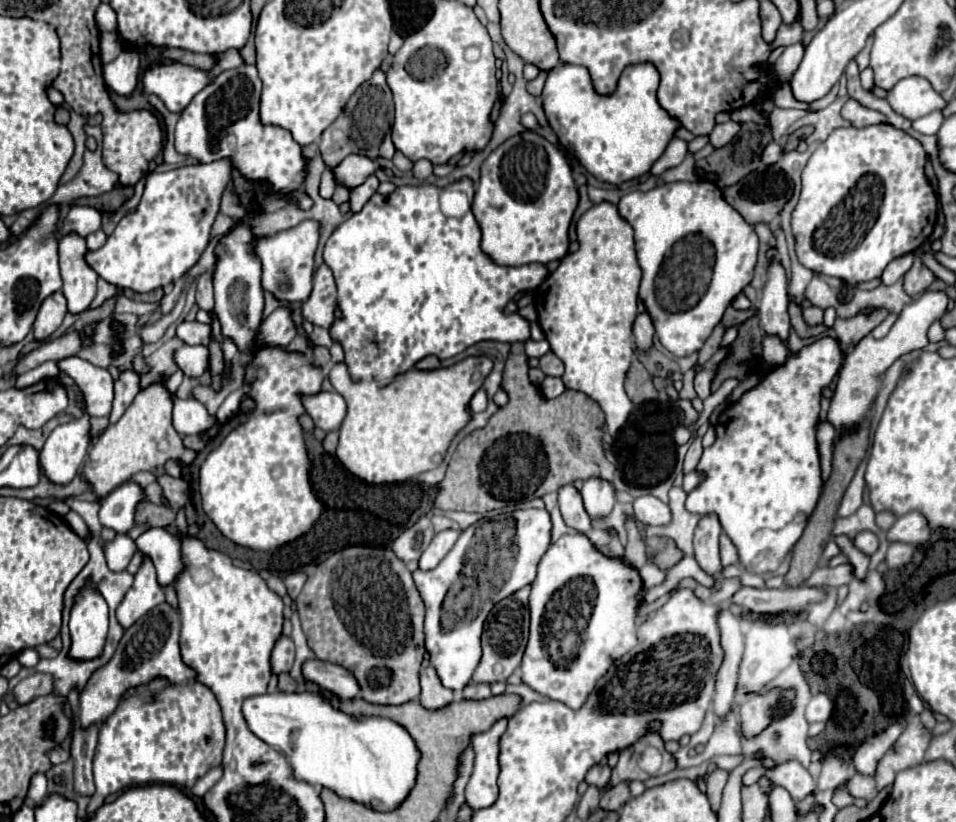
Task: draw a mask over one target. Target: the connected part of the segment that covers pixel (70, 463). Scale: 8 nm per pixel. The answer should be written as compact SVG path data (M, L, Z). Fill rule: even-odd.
M89 416L73 418L69 424L57 426L47 438L39 460L43 472L57 484L71 482L85 462L89 450L91 424Z

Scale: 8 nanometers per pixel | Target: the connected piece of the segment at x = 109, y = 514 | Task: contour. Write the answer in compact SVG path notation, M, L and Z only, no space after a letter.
M123 482L101 502L99 510L101 524L105 528L113 528L115 532L125 534L129 528L135 526L133 514L139 500L143 500L141 488L135 482Z

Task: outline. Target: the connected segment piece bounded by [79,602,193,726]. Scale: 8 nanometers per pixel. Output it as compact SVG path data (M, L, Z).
M163 602L161 606L155 606L149 614L141 616L131 628L127 628L109 664L99 668L89 678L79 698L81 726L89 726L91 722L101 724L117 708L117 702L121 700L125 690L145 684L157 676L165 676L173 684L185 684L193 680L193 670L189 670L189 666L183 664L179 654L179 630L181 630L179 610L167 602Z

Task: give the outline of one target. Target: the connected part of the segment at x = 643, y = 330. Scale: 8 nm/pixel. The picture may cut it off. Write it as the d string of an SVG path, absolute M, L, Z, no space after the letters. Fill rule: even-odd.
M641 312L637 314L635 318L635 324L633 324L633 336L635 336L635 344L639 350L647 350L651 348L651 340L653 340L653 322L651 322L651 316L647 312Z

